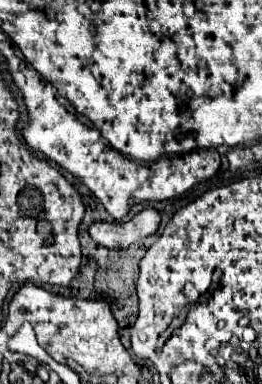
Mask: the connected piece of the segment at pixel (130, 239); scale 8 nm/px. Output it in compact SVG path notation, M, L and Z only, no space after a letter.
M145 208L135 214L129 222L93 222L89 226L89 236L105 248L127 248L137 240L143 240L157 232L161 216L155 208Z

